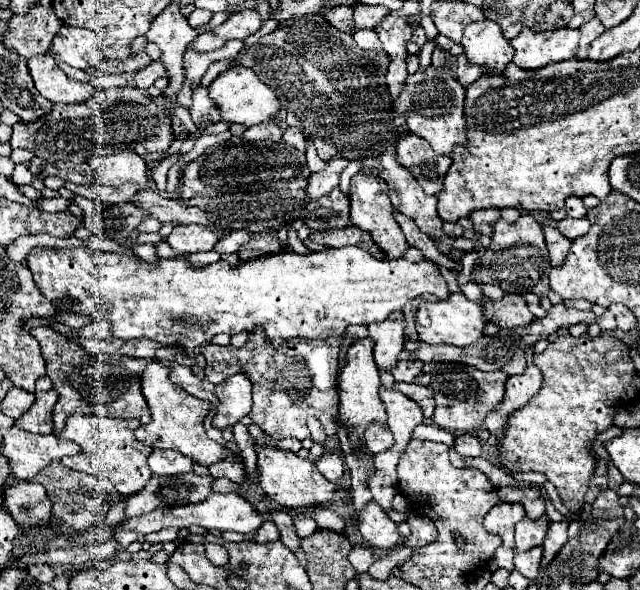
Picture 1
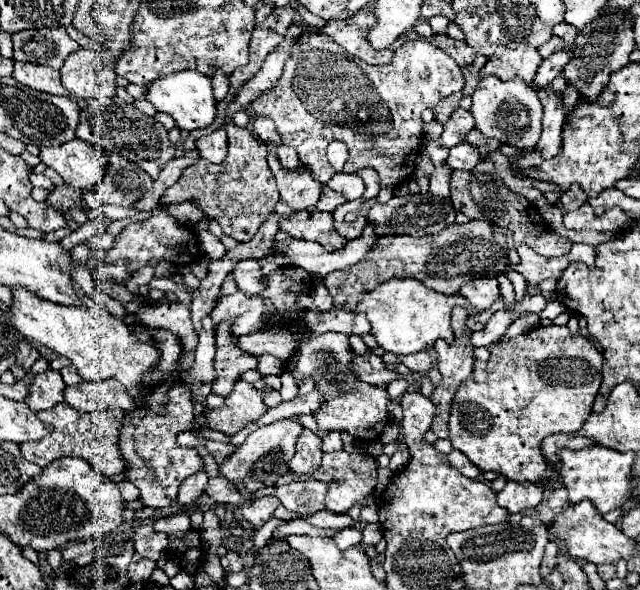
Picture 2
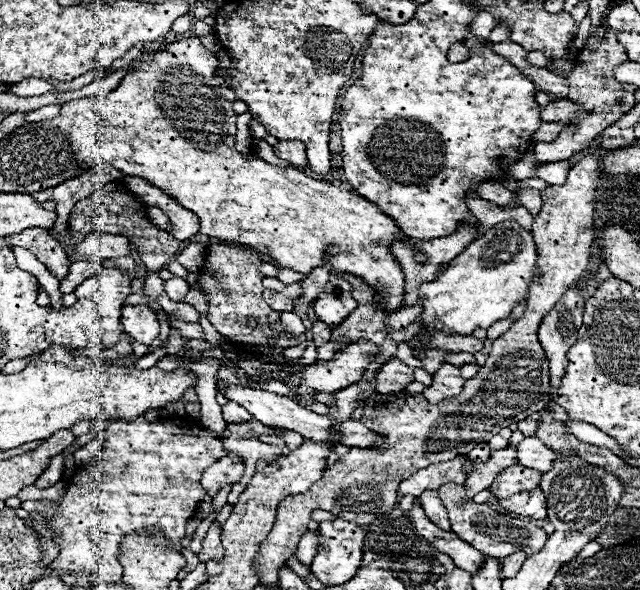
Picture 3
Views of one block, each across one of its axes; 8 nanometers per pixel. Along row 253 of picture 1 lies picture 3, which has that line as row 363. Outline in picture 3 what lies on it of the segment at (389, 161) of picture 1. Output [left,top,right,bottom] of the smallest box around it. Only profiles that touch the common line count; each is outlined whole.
[422,362,464,404]

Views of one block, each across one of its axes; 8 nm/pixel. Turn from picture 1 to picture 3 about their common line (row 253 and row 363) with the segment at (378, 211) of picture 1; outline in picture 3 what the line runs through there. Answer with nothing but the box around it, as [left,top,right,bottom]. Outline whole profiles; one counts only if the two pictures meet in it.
[376,358,414,394]

